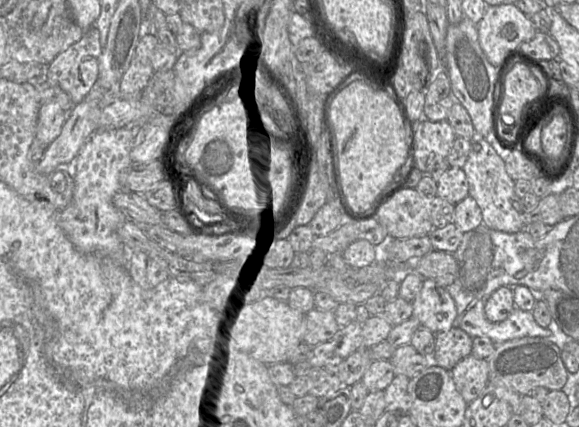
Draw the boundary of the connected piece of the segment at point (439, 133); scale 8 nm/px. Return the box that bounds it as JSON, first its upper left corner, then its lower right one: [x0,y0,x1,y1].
[415,120,455,172]

